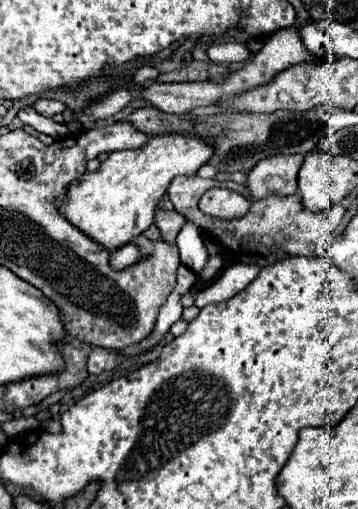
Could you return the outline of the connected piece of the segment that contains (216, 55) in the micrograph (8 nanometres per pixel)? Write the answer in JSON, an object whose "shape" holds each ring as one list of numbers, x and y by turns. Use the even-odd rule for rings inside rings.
{"shape":[[218,44,208,48,208,58,216,64,236,64,246,62,250,58,250,50,246,44]]}

